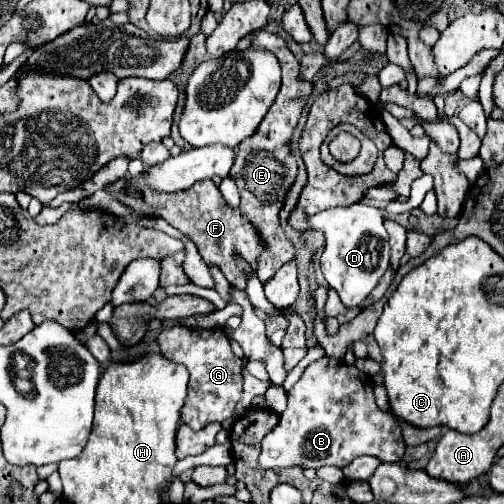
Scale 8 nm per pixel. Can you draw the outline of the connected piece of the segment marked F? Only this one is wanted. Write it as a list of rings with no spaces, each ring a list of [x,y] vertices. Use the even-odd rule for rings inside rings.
[[[201,181],[197,183],[197,187],[191,187],[181,195],[149,195],[149,191],[145,191],[145,203],[157,209],[157,217],[165,219],[171,227],[179,229],[185,237],[189,237],[195,243],[203,261],[207,265],[219,267],[225,279],[235,289],[243,291],[247,287],[249,273],[237,265],[235,257],[247,261],[251,265],[251,271],[257,273],[257,257],[263,253],[265,243],[255,225],[249,219],[243,219],[239,209],[227,205],[213,181]]]

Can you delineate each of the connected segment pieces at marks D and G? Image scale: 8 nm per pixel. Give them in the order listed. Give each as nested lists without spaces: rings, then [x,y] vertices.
[[[365,203],[329,209],[309,217],[313,229],[325,233],[325,249],[321,253],[321,269],[331,289],[337,291],[345,307],[357,307],[375,289],[383,273],[389,269],[389,243],[383,227],[383,211]]]
[[[171,327],[163,329],[157,337],[161,355],[173,363],[181,363],[187,367],[189,379],[189,395],[185,399],[181,421],[189,425],[193,431],[203,429],[207,423],[231,419],[231,413],[243,393],[243,377],[241,377],[241,359],[231,351],[231,343],[223,329],[195,329],[195,327]]]

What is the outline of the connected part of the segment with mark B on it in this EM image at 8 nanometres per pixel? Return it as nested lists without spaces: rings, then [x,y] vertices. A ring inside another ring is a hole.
[[[323,357],[315,363],[311,363],[303,377],[293,385],[289,391],[289,407],[279,417],[279,423],[273,431],[269,431],[261,443],[261,457],[259,463],[265,469],[273,467],[313,467],[319,469],[323,465],[333,467],[345,467],[353,459],[361,455],[373,455],[381,459],[383,463],[401,461],[405,453],[405,443],[401,437],[401,425],[389,411],[381,411],[373,397],[373,383],[371,377],[359,371],[355,365],[329,361],[329,357]]]

